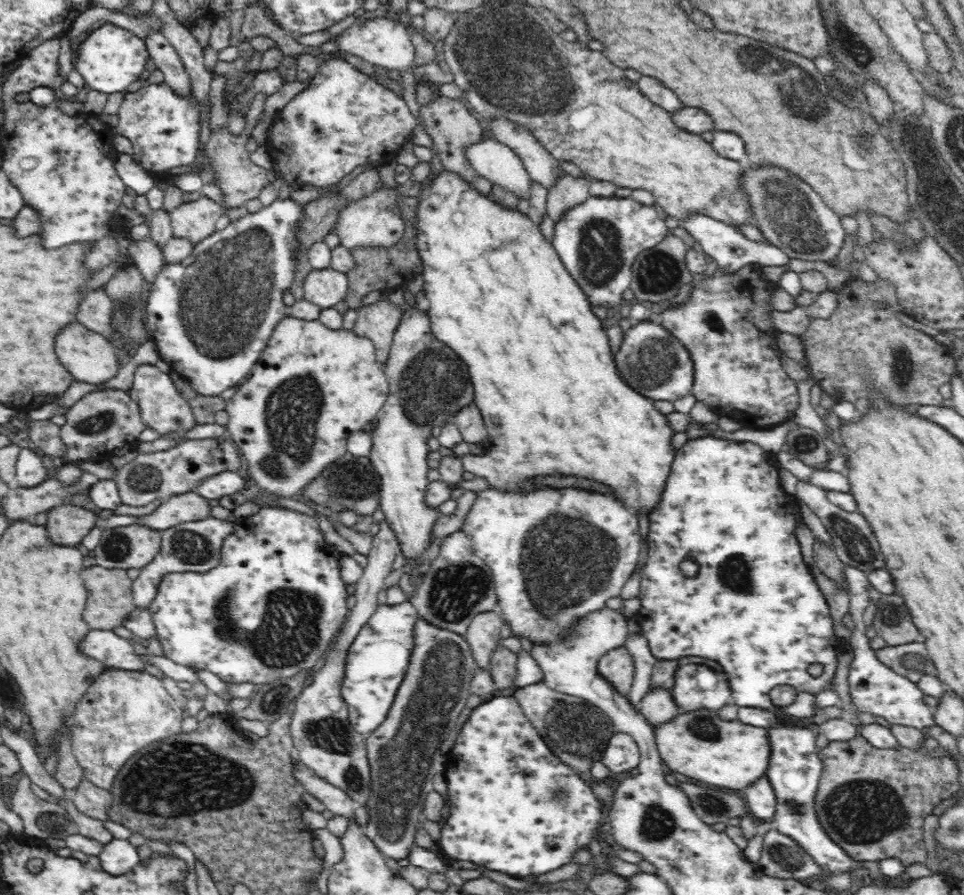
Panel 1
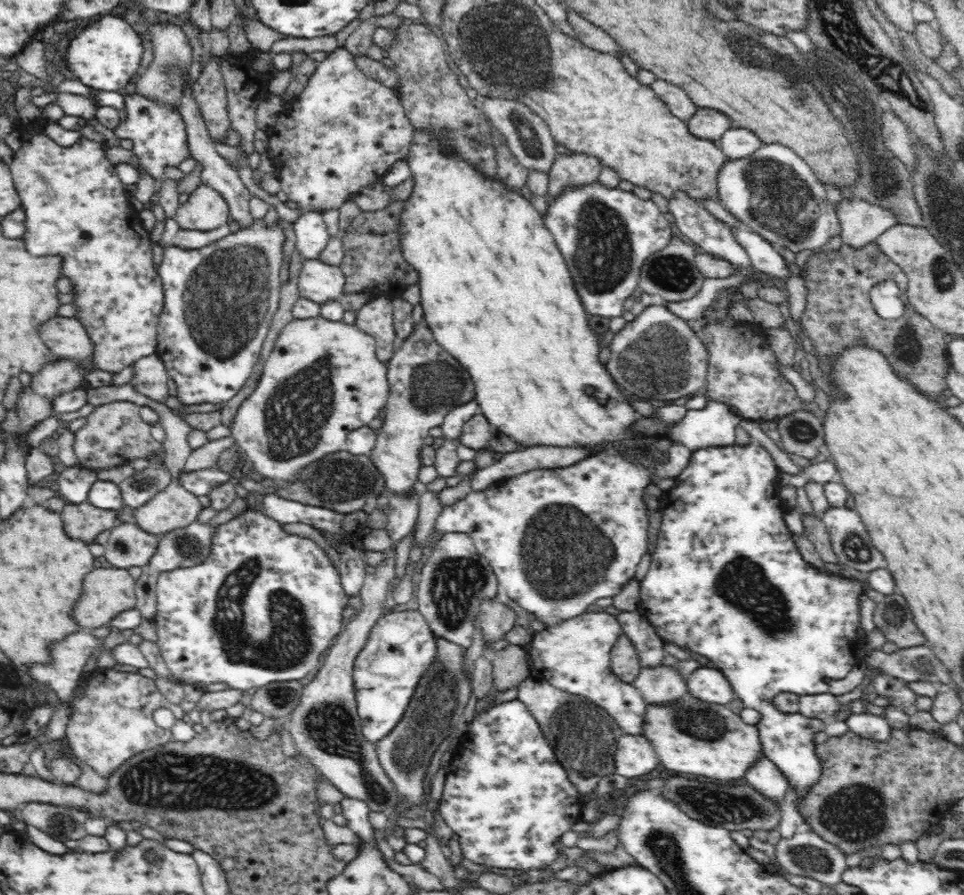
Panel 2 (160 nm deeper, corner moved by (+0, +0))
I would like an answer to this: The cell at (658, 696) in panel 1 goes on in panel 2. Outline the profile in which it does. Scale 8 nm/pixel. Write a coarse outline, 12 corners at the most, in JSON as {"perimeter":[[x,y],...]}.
{"perimeter":[[643,666],[632,685],[650,705],[688,694],[680,672]]}

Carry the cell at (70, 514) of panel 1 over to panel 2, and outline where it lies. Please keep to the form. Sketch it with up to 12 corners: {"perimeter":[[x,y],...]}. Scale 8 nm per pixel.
{"perimeter":[[88,501],[62,511],[70,538],[91,542],[119,523],[117,511]]}

